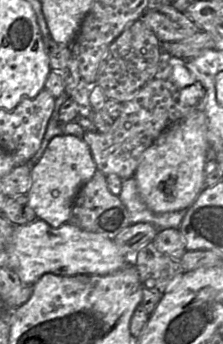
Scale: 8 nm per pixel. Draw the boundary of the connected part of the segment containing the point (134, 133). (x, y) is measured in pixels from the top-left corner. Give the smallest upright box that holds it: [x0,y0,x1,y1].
[83,50,201,180]

